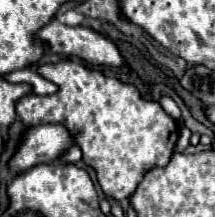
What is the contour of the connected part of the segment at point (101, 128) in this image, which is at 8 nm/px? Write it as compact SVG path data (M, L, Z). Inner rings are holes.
M49 63L37 67L37 73L41 77L45 77L47 81L53 81L59 87L59 91L55 95L47 95L47 97L41 97L41 95L25 95L25 97L21 97L17 101L17 117L25 125L55 125L55 123L59 123L59 125L65 125L65 129L69 129L69 133L77 133L77 141L73 141L73 143L83 151L83 163L95 169L97 181L99 181L99 187L103 189L103 193L105 195L131 195L135 191L135 187L139 185L139 181L145 177L145 173L149 173L151 169L157 169L157 167L165 167L169 163L169 159L173 155L173 149L175 149L175 143L179 139L179 127L177 127L177 123L161 109L161 105L157 101L143 99L143 95L139 93L139 89L135 85L127 85L127 83L119 81L117 77L107 77L101 71L87 69L83 63L59 63L59 65L63 65L63 67L55 67L55 65L49 65Z

